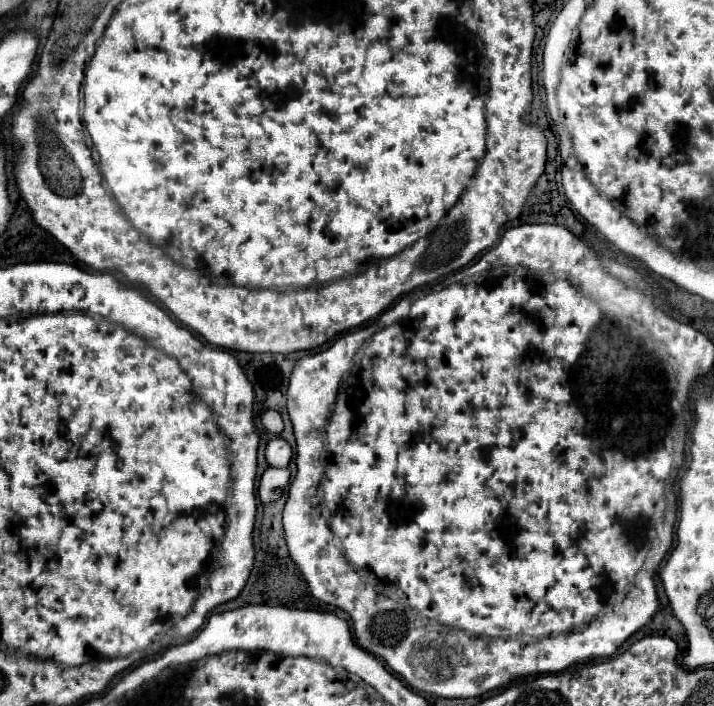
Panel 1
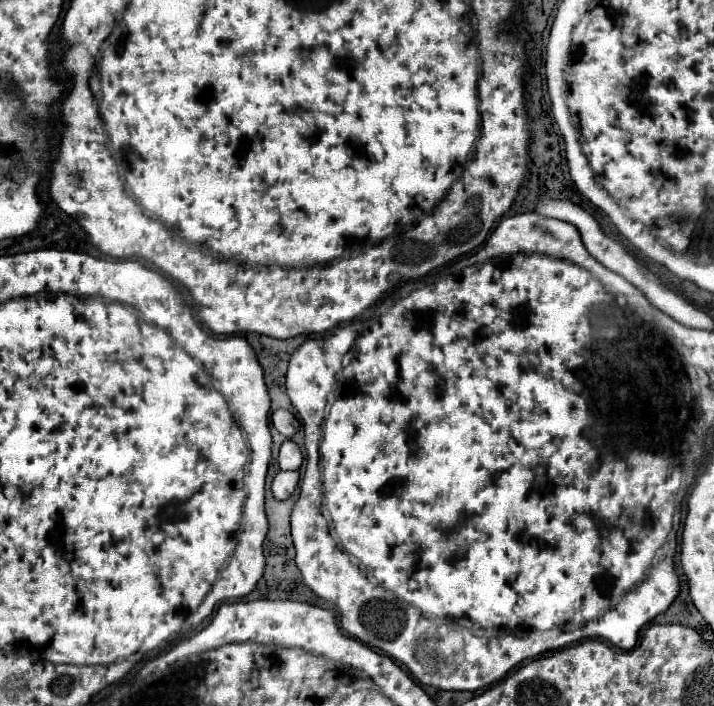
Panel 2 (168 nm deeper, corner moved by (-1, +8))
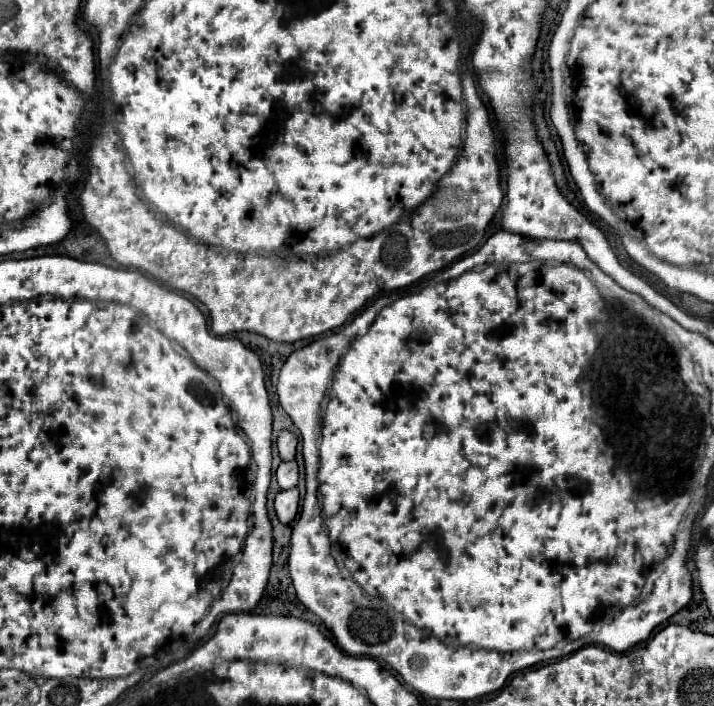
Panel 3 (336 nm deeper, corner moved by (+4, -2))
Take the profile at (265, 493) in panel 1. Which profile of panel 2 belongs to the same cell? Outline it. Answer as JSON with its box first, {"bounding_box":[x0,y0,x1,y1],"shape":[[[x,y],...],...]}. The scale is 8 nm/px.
{"bounding_box":[272,472,298,500],"shape":[[[278,472],[278,476],[272,482],[272,492],[276,500],[286,500],[294,494],[298,484],[298,472]]]}

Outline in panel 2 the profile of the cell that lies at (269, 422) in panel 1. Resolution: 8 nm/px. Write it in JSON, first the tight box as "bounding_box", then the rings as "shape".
{"bounding_box":[272,410,300,438],"shape":[[[276,410],[274,414],[272,414],[272,424],[274,424],[274,428],[282,434],[282,436],[286,436],[286,438],[292,438],[296,432],[298,432],[298,428],[300,428],[300,422],[294,418],[294,414],[292,412],[288,412],[288,410]]]}

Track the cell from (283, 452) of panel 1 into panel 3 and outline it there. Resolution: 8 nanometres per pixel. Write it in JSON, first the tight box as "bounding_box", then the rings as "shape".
{"bounding_box":[275,460,299,490],"shape":[[[289,460],[289,462],[281,462],[277,472],[275,472],[275,478],[277,478],[277,484],[281,490],[289,490],[289,488],[295,488],[297,486],[297,478],[299,478],[299,472],[297,472],[297,462],[295,460]]]}

